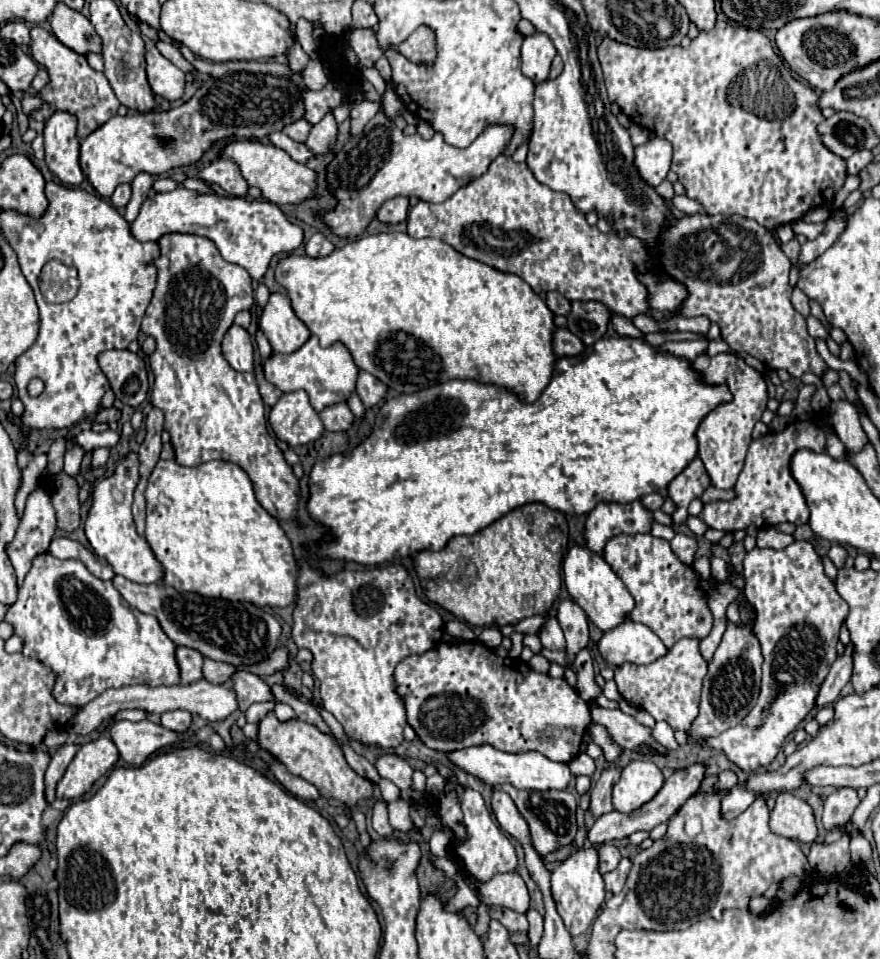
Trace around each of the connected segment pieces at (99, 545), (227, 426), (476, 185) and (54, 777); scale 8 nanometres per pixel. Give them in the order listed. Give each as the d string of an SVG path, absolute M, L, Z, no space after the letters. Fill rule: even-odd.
M129 453L119 463L111 477L99 481L93 489L93 503L87 511L85 519L85 535L93 547L93 551L103 557L117 575L123 575L129 581L135 583L161 583L163 569L161 563L151 553L151 547L145 539L141 539L135 531L133 515L131 515L131 503L133 503L133 491L139 483L139 455Z
M167 233L159 237L161 257L155 261L159 271L157 287L149 309L143 317L141 331L145 335L153 335L157 341L155 353L149 357L151 369L155 373L155 383L151 391L151 403L165 413L165 429L171 433L171 443L175 449L175 461L179 465L201 465L213 459L233 461L239 465L249 479L253 481L255 497L261 507L279 519L293 519L297 507L297 491L299 481L293 475L291 467L283 459L281 449L275 439L267 431L265 421L265 405L259 395L259 387L253 373L235 371L221 353L221 339L225 331L231 327L235 315L239 311L253 307L253 287L249 273L239 267L227 263L215 243L207 237L191 235L191 233Z
M497 157L481 177L473 177L467 185L463 185L439 205L419 201L409 209L407 233L411 237L435 235L471 259L487 263L499 271L519 275L531 285L535 293L559 291L569 301L601 301L611 313L625 315L627 319L649 311L645 303L647 289L637 281L633 269L639 267L641 271L647 271L655 259L641 247L641 241L635 237L621 239L613 231L601 233L597 227L591 227L585 221L585 215L575 209L567 193L555 193L547 185L541 185L525 163L515 163L511 157Z
M65 743L65 745L61 745L61 747L57 749L57 753L51 757L51 763L49 763L47 773L45 773L45 785L47 785L45 795L47 795L47 801L49 801L49 803L53 803L53 799L55 799L55 785L57 785L57 781L61 779L63 771L67 769L67 765L71 763L71 759L75 757L77 749L79 749L77 743Z

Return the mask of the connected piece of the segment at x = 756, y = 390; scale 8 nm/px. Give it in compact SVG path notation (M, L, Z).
M703 351L691 361L691 367L701 375L701 381L705 385L727 385L733 395L731 401L715 407L697 429L699 457L711 479L711 485L717 489L733 489L743 467L747 447L751 443L751 431L761 419L761 413L767 409L767 383L761 373L749 367L741 357L731 353L709 357L707 351Z

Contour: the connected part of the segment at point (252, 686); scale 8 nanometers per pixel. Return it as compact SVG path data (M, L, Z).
M237 669L235 675L231 675L231 683L235 689L235 695L239 699L239 717L237 717L237 725L243 727L245 725L245 711L249 709L251 703L259 703L259 701L271 701L271 689L267 683L263 683L257 675L251 675L249 671Z

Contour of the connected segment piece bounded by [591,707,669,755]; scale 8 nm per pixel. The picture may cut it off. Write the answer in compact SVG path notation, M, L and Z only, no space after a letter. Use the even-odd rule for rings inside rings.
M593 707L591 717L595 723L607 727L613 741L619 743L623 749L639 751L639 747L643 747L643 743L651 743L651 747L659 747L659 755L669 755L669 751L661 743L655 743L655 739L651 739L649 727L643 727L641 723L635 721L635 717L625 715L619 709L611 711L611 709L603 709L603 707Z

